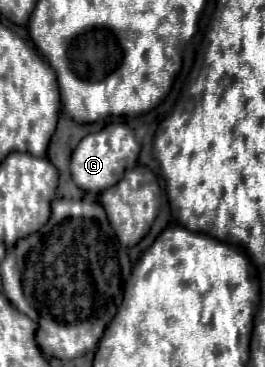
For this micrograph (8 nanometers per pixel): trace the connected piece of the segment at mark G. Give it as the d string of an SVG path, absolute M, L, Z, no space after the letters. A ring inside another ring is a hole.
M108 124L100 132L88 134L86 138L82 138L82 142L76 146L70 162L72 180L76 182L78 188L100 194L104 188L110 188L112 184L116 184L120 176L124 176L126 168L136 164L138 152L140 152L140 144L136 142L132 128L128 128L126 124Z

